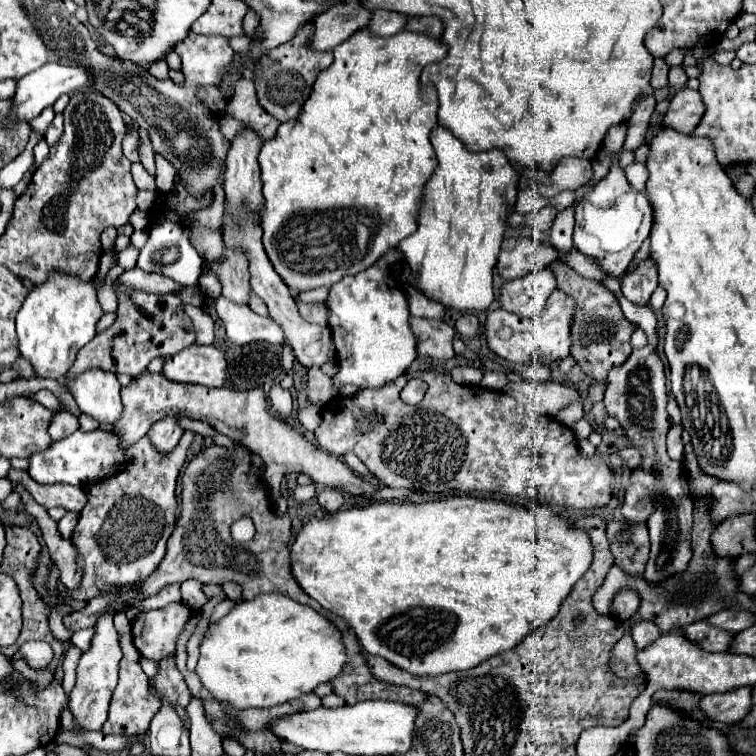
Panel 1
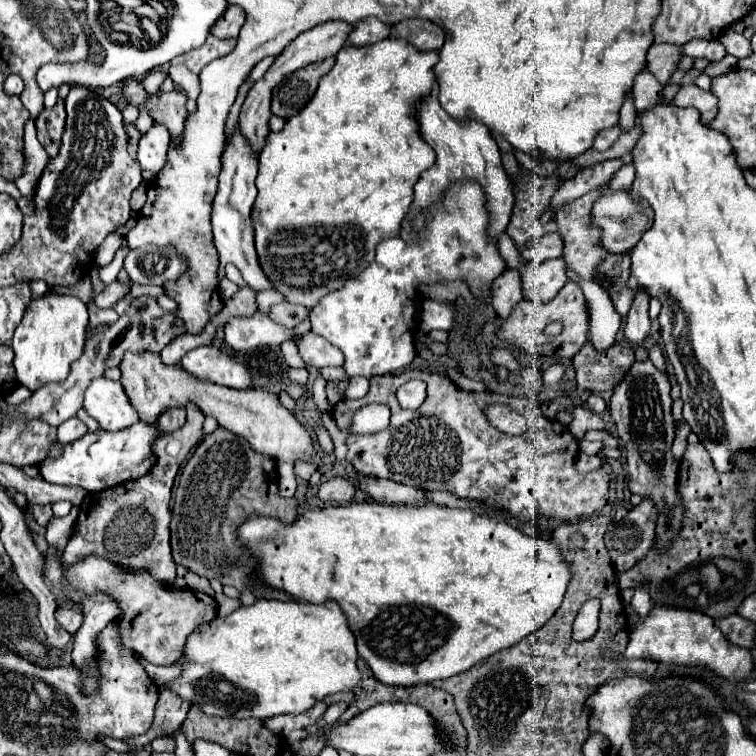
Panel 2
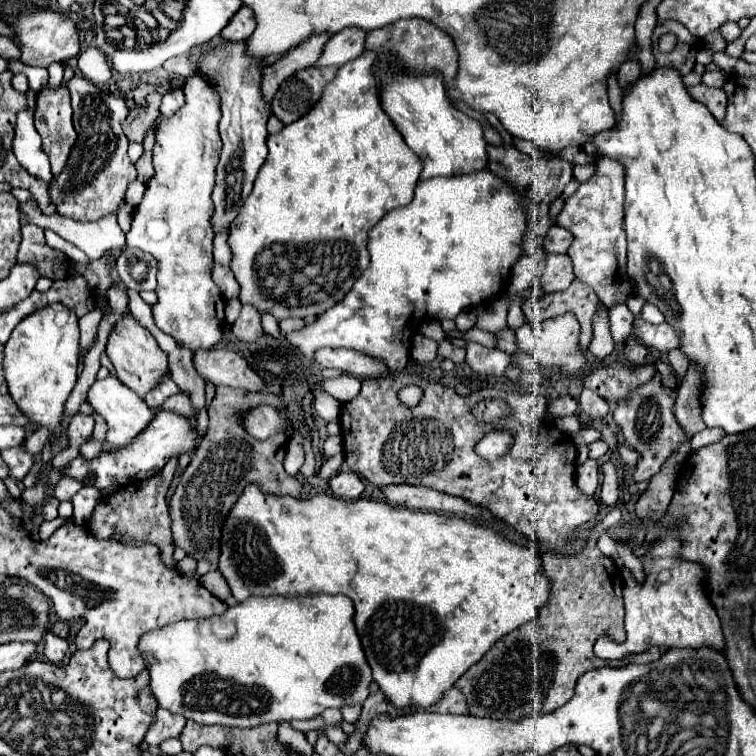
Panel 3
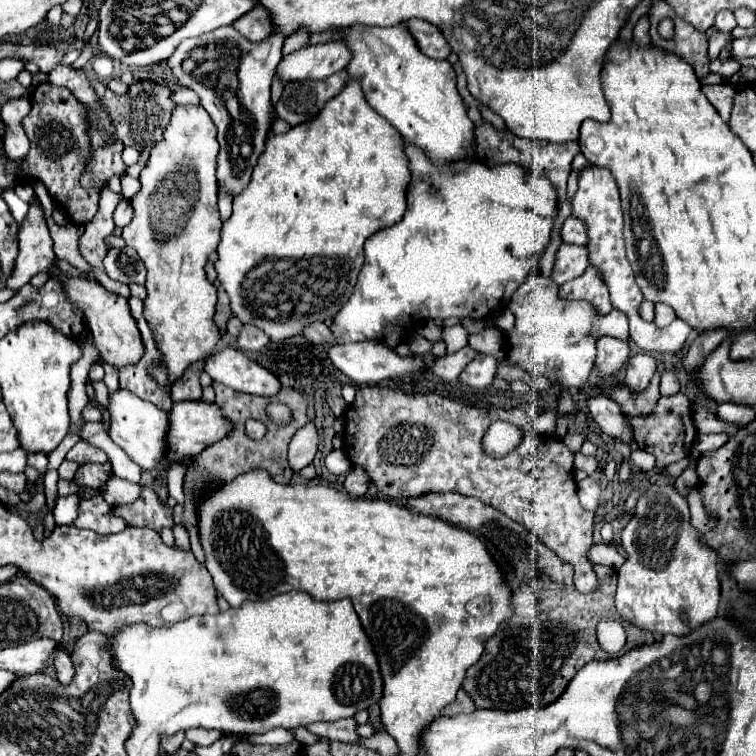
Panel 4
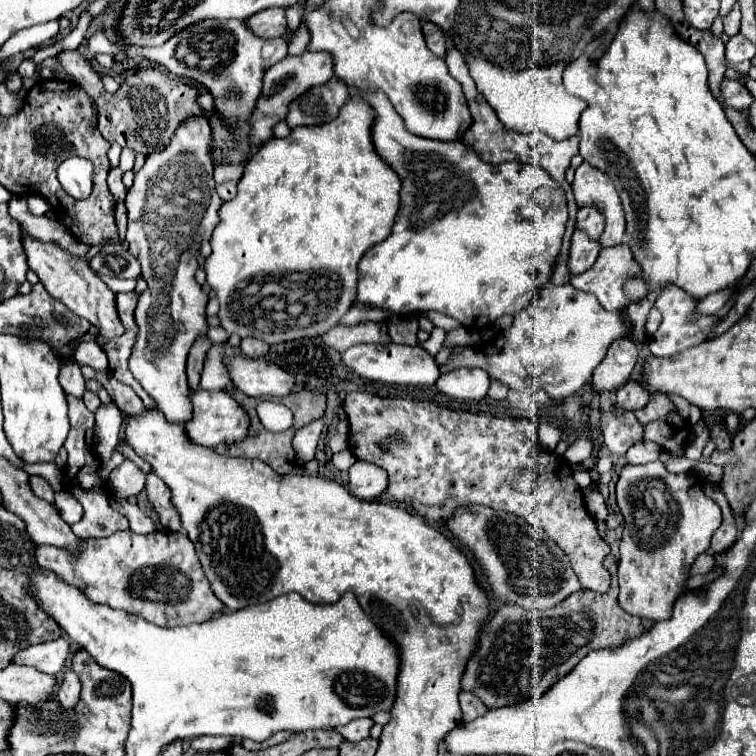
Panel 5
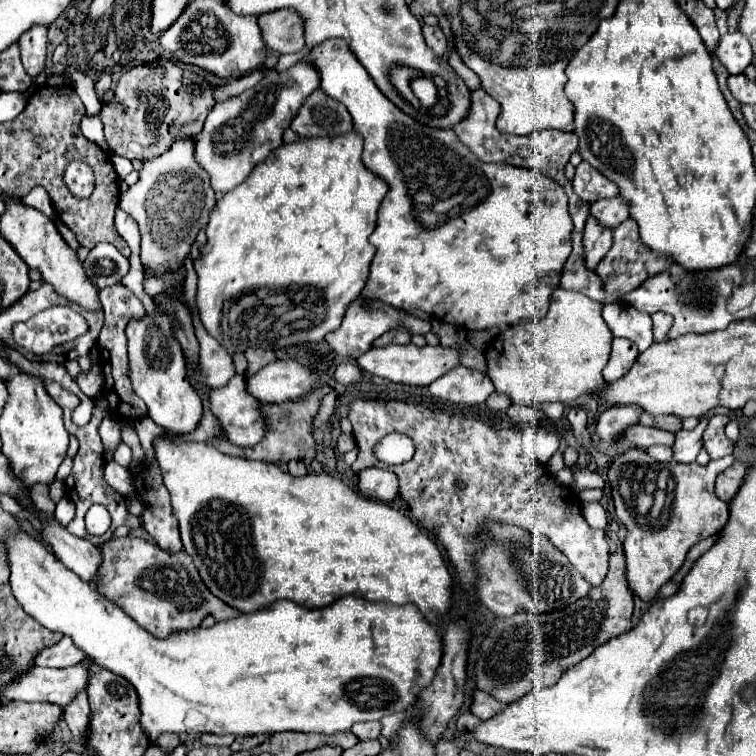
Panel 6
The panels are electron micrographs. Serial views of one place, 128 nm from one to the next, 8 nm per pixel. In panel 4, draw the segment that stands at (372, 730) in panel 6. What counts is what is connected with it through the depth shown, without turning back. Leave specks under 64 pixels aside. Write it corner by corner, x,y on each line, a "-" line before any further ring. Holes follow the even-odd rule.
336,720
332,724
308,724
306,726
312,734
322,736
326,740
340,740
340,742
354,742
358,740
356,734
356,720

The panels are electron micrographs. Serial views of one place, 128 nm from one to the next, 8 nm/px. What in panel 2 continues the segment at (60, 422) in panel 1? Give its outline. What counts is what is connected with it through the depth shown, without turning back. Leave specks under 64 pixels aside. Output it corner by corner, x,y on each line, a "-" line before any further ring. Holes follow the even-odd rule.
74,416
74,418
70,418
70,420
66,420
58,426
58,442
60,444
70,444
70,442
78,440
80,436
84,436
86,432
88,432
86,424

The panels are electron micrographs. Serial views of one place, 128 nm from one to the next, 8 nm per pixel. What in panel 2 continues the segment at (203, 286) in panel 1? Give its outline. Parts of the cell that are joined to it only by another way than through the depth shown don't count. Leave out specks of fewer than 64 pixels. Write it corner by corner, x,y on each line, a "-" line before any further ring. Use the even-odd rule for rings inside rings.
236,128
232,142
222,156
222,172
218,176
218,194
212,204
212,232
214,232
214,246
218,250
220,261
218,280
225,277
225,265
232,262
242,272
242,278
248,282
248,286
256,292
262,292
262,290
272,290
274,286
264,276
258,256
256,256
256,248
254,248
254,228
252,228
250,210
256,198
256,186
254,186
256,172
258,172
258,156
252,152
252,148
246,144
244,136

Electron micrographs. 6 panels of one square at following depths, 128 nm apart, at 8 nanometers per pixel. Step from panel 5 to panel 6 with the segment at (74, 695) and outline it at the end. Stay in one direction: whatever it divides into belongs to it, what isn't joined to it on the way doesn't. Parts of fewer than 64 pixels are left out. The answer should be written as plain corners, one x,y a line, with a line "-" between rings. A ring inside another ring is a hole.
86,692
76,694
76,700
72,700
72,704
64,706
64,720
72,732
72,738
80,744
84,744
84,738
86,738
88,716
90,716
90,708
88,708

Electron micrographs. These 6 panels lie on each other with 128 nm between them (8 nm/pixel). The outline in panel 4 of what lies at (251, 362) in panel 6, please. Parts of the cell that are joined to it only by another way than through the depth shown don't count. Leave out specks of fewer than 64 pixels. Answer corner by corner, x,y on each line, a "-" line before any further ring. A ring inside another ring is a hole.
242,324
242,330
238,334
238,346
242,350
248,350
248,352
258,352
260,348
264,348
268,344
268,336
264,332
260,332
260,328
252,326
252,324

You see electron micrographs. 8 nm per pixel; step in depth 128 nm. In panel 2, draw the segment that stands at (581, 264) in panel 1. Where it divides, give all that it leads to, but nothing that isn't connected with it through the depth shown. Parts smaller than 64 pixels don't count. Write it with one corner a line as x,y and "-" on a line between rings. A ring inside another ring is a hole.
612,254
606,256
606,260
600,262
600,268
596,270
596,282
608,292
608,296
612,296
614,308
626,316
630,306
632,306
632,298
634,298
634,290
628,288
628,276
630,276
630,264
628,264
628,254

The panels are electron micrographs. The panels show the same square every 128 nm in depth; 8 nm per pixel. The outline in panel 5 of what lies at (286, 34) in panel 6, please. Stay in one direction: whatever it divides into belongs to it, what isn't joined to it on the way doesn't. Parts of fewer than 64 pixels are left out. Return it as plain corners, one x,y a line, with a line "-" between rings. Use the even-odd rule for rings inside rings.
266,8
250,16
246,24
260,38
276,38
286,32
286,14
282,8

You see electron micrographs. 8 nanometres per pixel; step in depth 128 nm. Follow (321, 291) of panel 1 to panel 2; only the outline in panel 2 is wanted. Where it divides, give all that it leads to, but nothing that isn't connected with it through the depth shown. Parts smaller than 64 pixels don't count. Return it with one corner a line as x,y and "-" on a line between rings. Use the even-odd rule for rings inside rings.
275,289
265,290
256,294
258,311
265,315
268,315
270,306
284,301
284,296

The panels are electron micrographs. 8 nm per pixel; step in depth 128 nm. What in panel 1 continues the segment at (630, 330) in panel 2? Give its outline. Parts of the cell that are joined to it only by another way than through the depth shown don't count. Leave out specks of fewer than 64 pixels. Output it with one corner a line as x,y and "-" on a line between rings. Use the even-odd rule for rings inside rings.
650,256
622,276
622,294
634,304
648,304
656,286
656,264
652,264

